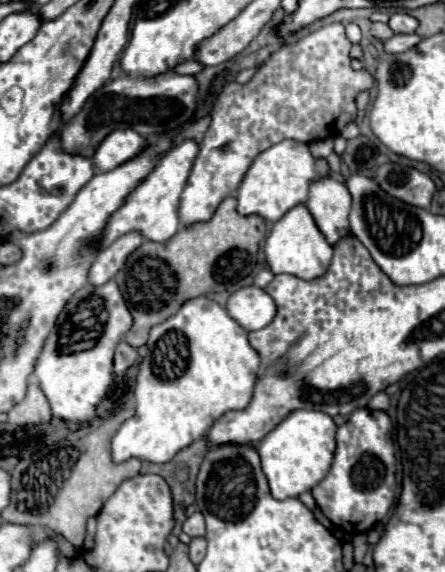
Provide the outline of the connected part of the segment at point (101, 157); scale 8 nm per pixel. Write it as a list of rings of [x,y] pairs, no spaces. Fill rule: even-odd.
[[[117,129],[99,145],[93,163],[97,171],[111,171],[147,147],[147,139],[133,129]]]

